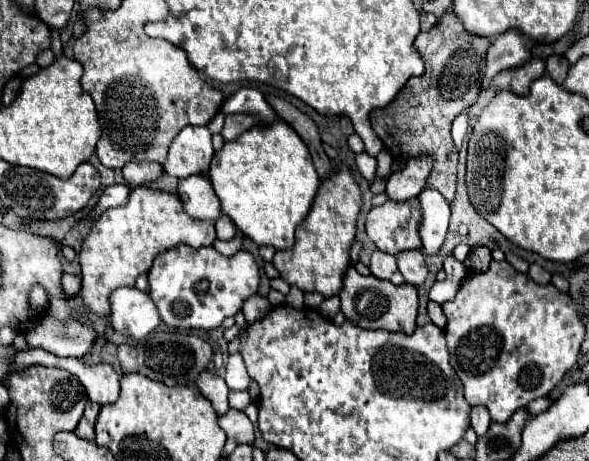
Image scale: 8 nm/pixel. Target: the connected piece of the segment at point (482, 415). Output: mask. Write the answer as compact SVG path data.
M474 406L472 408L472 428L476 430L478 436L484 436L490 428L490 414L488 414L488 408L484 406Z

